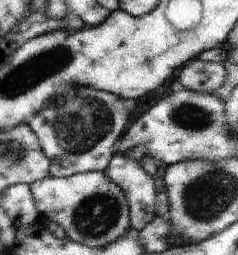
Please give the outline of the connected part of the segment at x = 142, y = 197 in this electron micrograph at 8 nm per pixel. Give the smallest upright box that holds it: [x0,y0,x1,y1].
[104,152,157,231]

